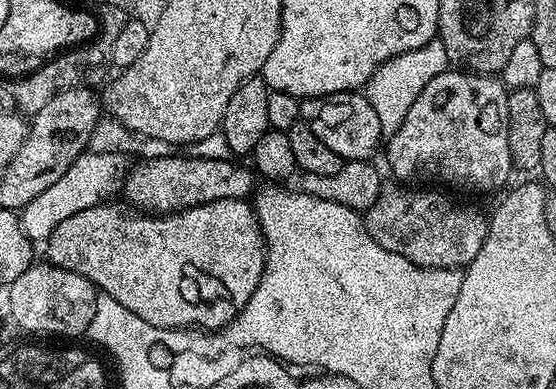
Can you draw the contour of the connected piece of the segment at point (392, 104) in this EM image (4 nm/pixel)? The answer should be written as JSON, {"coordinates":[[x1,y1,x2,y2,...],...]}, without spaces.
{"coordinates":[[440,39,427,42,423,47,415,47,415,51,407,51,403,55,395,55,387,59,371,75,371,79,363,87,363,96,375,107,375,116,379,118,379,131,382,138,388,139,399,131,399,123,403,123,407,111,411,111,411,103,419,99,423,87,435,79,435,75,446,72,450,68,449,56]]}

